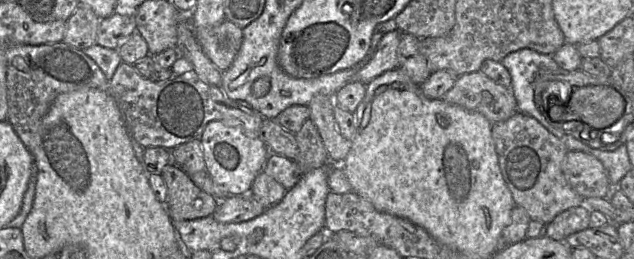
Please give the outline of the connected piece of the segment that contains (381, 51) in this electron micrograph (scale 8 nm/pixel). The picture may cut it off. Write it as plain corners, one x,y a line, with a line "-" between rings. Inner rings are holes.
387,32
379,41
370,60
357,72
351,81
368,84
386,71
398,68
397,50
401,32

